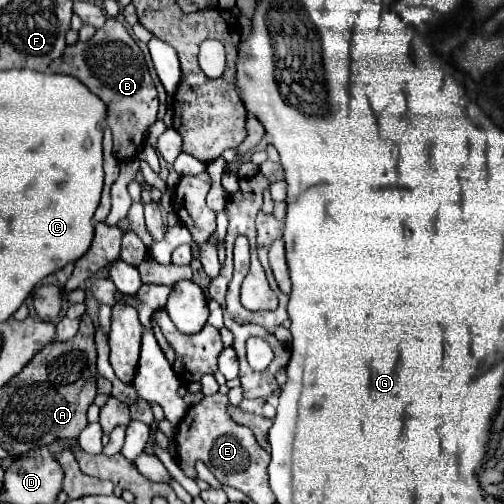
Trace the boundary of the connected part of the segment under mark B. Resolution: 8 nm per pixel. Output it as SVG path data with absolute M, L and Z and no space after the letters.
M109 19L109 25L95 31L89 41L77 41L67 47L65 53L51 63L51 73L71 75L79 79L89 91L93 91L107 105L107 123L113 131L113 157L117 161L127 161L137 155L139 147L145 143L149 127L157 119L157 89L147 71L143 51L129 35L125 25L117 19Z

